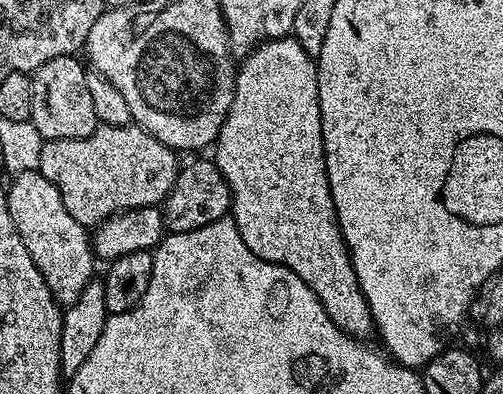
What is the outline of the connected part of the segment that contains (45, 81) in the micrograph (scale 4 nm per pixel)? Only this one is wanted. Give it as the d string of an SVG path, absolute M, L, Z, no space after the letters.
M74 55L48 59L48 63L40 63L40 67L29 74L32 91L30 121L36 131L40 131L43 141L84 139L98 129L100 122L96 119L96 111L92 108L92 99L89 98L87 72L83 62L78 62L78 59Z

